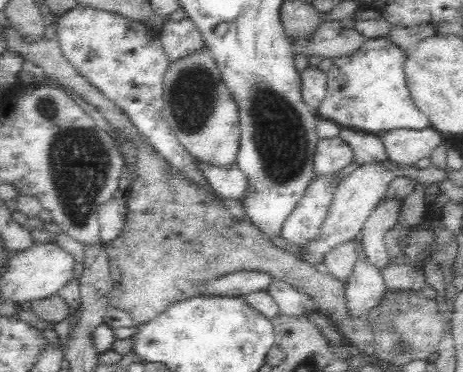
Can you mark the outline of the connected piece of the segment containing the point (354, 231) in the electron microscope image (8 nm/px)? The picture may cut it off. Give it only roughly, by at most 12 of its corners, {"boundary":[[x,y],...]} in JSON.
{"boundary":[[385,162],[361,163],[337,186],[316,240],[323,255],[361,236],[389,184],[409,177],[428,188],[447,172]]}

